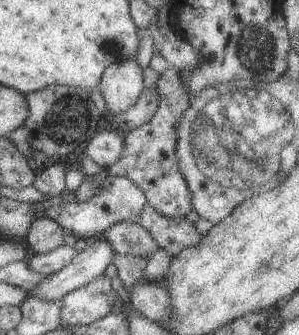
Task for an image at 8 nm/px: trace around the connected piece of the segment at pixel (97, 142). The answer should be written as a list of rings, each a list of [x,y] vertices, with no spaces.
[[[101,126],[88,144],[84,147],[84,155],[88,155],[98,165],[108,168],[117,163],[123,155],[124,139],[117,134],[116,130],[105,130]]]

